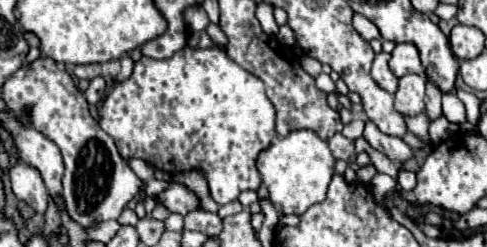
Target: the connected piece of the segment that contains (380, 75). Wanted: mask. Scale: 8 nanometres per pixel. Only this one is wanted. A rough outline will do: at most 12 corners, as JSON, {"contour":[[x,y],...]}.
{"contour":[[375,54],[371,76],[389,94],[397,92],[397,76],[387,66],[391,54]]}

